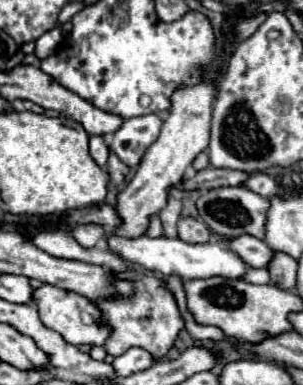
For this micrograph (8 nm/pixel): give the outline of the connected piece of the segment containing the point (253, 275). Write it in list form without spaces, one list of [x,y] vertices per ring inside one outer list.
[[[250,269],[244,279],[248,283],[270,283],[270,275],[266,269]]]

